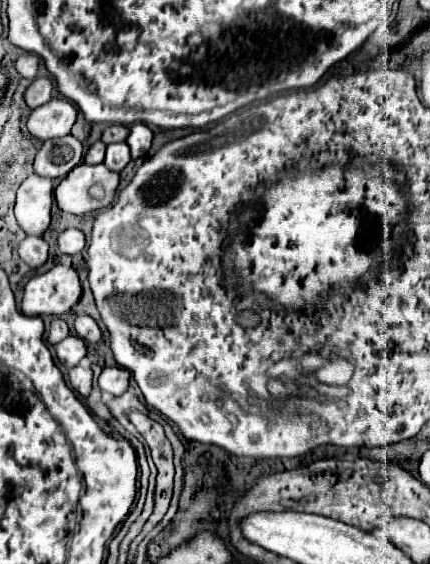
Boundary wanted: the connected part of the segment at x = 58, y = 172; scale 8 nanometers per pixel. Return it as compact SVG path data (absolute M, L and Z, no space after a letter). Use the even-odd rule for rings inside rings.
M72 136L52 138L42 144L36 154L34 170L40 176L48 178L66 178L72 168L76 168L82 160L82 144Z

